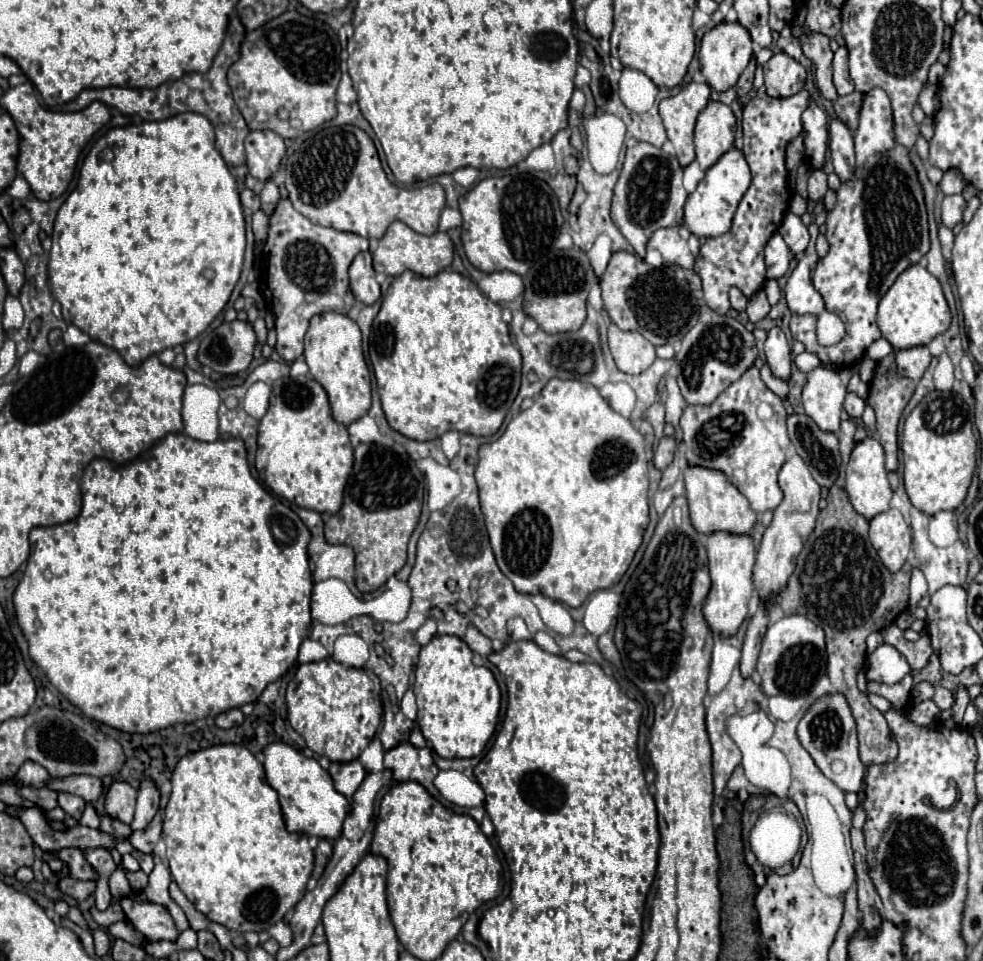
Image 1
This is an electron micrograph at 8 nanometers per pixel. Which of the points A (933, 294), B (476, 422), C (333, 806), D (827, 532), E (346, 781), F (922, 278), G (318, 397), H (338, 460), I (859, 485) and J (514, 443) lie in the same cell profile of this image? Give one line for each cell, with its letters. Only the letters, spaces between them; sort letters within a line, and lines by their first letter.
A F
B
C
D
E
G H
I
J

